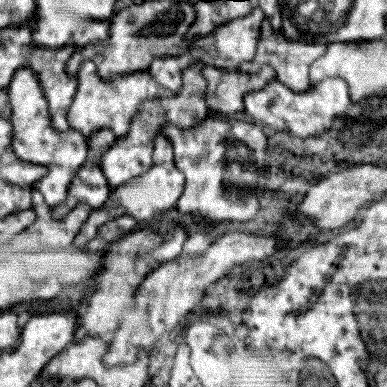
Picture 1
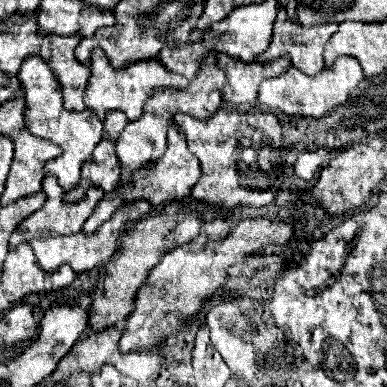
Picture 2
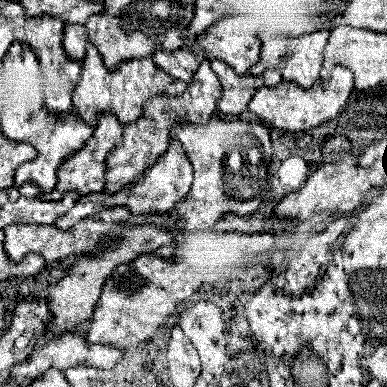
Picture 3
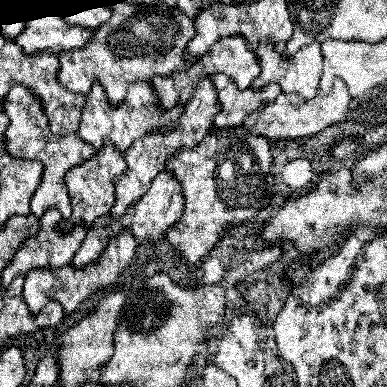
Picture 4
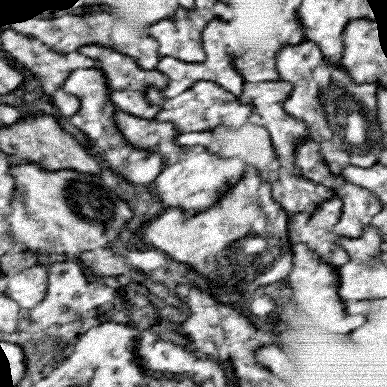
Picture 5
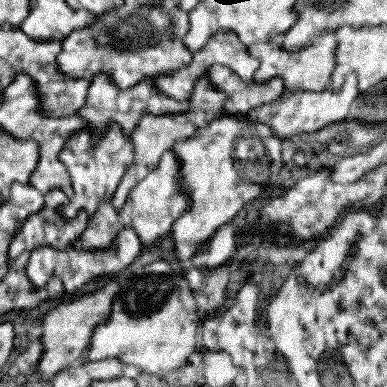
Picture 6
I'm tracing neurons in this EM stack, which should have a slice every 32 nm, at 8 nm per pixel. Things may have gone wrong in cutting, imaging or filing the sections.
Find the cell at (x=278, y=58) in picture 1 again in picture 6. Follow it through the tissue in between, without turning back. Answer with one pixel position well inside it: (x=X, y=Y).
(x=310, y=69)

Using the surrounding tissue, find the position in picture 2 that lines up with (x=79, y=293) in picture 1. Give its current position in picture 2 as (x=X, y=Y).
(x=94, y=278)

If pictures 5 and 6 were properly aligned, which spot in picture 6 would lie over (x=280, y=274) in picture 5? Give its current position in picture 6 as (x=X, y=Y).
(x=274, y=136)

